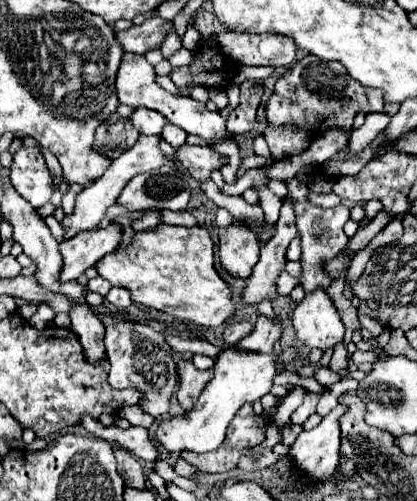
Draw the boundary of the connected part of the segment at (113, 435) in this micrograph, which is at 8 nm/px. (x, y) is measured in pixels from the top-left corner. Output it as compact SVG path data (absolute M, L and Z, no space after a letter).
M82 417L82 427L86 431L90 431L94 437L104 439L104 441L114 441L120 447L124 447L126 451L130 451L132 455L136 455L138 459L144 461L156 461L158 459L158 445L156 441L150 437L148 429L144 427L130 427L130 429L120 429L116 425L104 427L100 421L90 419L90 417Z

